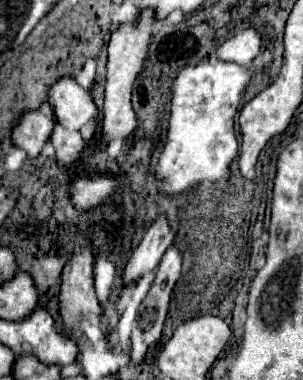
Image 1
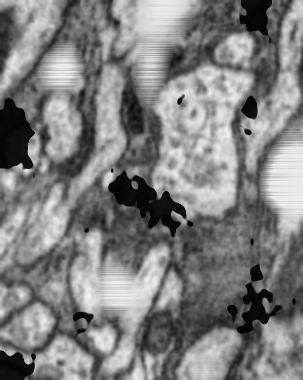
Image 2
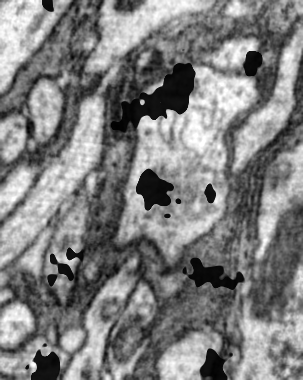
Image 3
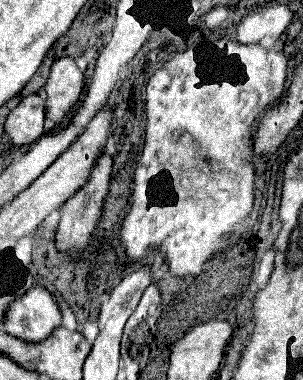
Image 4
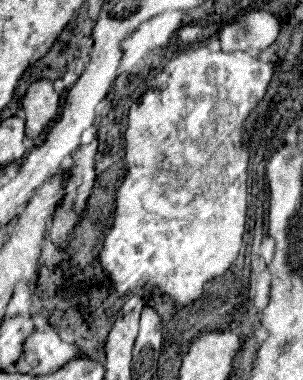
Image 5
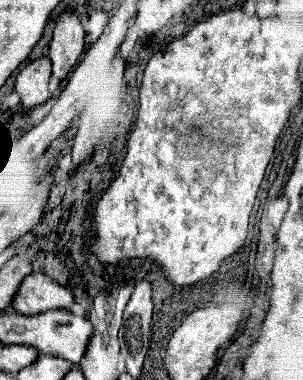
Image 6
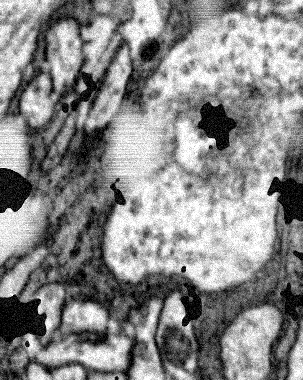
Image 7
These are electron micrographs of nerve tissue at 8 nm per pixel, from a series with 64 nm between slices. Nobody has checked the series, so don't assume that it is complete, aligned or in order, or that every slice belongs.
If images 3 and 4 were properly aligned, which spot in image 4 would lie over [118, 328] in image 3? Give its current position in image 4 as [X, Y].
[133, 318]

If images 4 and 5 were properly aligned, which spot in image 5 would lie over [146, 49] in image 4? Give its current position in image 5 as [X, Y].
[130, 68]

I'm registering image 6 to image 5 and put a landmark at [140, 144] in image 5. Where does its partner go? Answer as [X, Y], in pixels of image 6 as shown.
[155, 96]

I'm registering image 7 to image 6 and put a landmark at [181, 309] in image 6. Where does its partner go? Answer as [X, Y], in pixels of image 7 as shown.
[225, 308]

